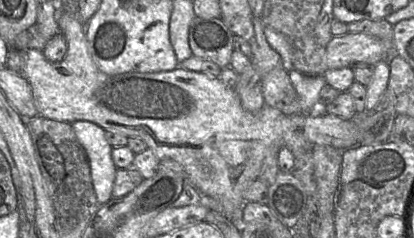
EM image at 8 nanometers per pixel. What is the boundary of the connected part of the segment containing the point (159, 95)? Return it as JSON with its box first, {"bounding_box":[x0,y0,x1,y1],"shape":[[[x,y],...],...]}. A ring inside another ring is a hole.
{"bounding_box":[23,16,327,222],"shape":[[[64,16],[60,25],[62,27],[65,39],[68,44],[67,52],[65,57],[59,62],[48,61],[42,50],[38,49],[28,49],[24,52],[24,69],[23,76],[28,81],[31,86],[35,106],[38,112],[38,116],[45,117],[47,119],[52,119],[60,122],[73,123],[76,121],[89,121],[92,122],[104,130],[108,130],[114,133],[124,135],[126,137],[136,137],[142,139],[147,146],[153,151],[156,158],[159,161],[163,159],[172,159],[180,163],[184,169],[184,173],[187,177],[187,182],[196,187],[196,189],[204,196],[209,197],[216,201],[216,203],[221,206],[223,205],[226,212],[226,217],[232,222],[232,213],[236,208],[240,208],[242,204],[242,195],[244,191],[249,186],[249,184],[259,177],[262,169],[262,165],[266,156],[269,154],[273,147],[286,147],[288,148],[295,158],[295,163],[298,159],[306,156],[307,152],[311,152],[311,143],[306,139],[303,132],[303,125],[305,118],[310,114],[316,114],[315,110],[320,103],[320,93],[322,88],[327,84],[323,75],[308,75],[302,74],[295,70],[290,70],[288,75],[290,81],[295,88],[301,105],[301,112],[293,115],[286,115],[279,110],[269,106],[264,105],[261,110],[256,113],[251,113],[246,111],[241,103],[241,99],[234,88],[231,88],[224,84],[218,77],[208,76],[204,73],[190,71],[181,67],[169,71],[159,71],[159,72],[127,72],[117,75],[108,75],[101,72],[88,52],[87,40],[85,35],[86,24],[80,24],[75,20]]]}

